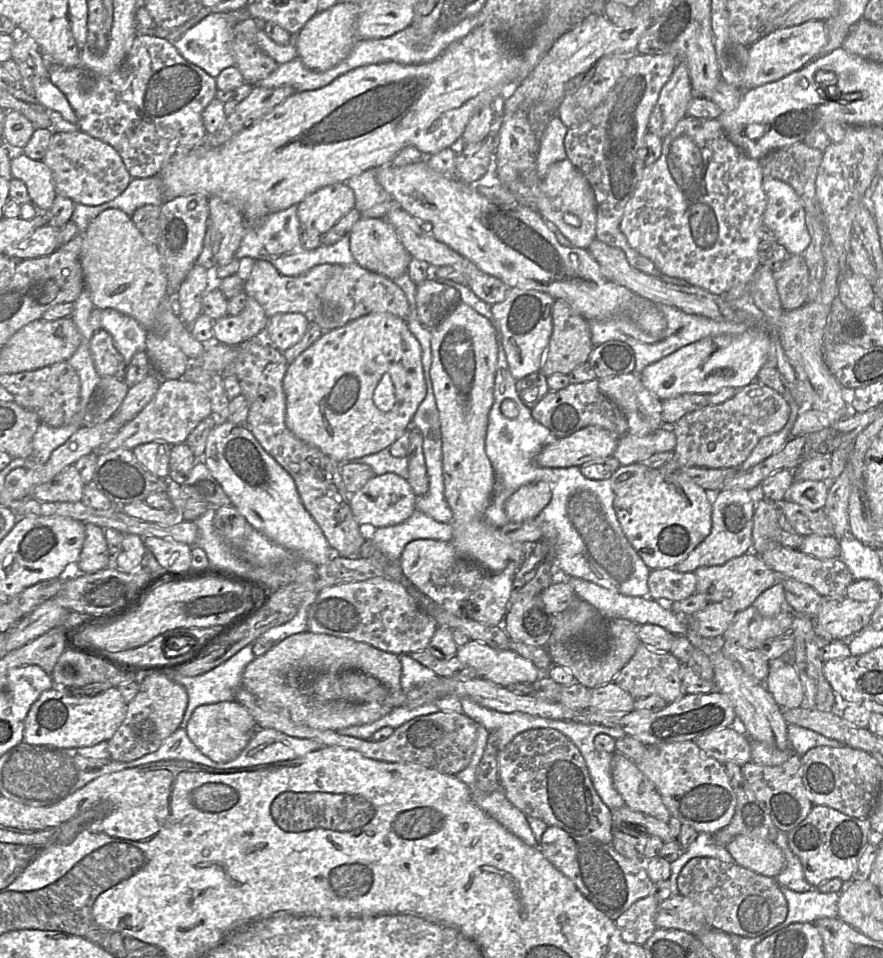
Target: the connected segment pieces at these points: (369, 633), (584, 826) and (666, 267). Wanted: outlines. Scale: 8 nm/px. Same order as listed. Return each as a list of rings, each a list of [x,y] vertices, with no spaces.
[[[373,578],[330,586],[321,590],[308,610],[307,631],[348,638],[366,643],[376,649],[395,655],[427,649],[436,629],[436,621],[421,608],[405,581]]]
[[[550,728],[529,729],[516,735],[498,751],[498,778],[507,799],[526,817],[542,820],[577,836],[590,837],[605,844],[613,840],[611,810],[597,794],[577,746],[560,731]]]
[[[684,116],[675,128],[662,141],[659,158],[649,166],[645,166],[635,191],[628,201],[620,229],[625,235],[628,244],[645,258],[649,259],[662,275],[680,278],[691,285],[716,295],[723,295],[726,291],[750,283],[757,268],[760,266],[758,247],[761,243],[760,229],[763,225],[763,216],[767,207],[767,198],[762,184],[764,176],[759,160],[745,155],[726,135],[721,123],[717,119],[699,119]]]

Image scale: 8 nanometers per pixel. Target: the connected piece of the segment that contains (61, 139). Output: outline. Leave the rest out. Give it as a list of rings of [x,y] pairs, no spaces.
[[[80,130],[53,133],[41,161],[52,172],[57,195],[83,205],[96,206],[109,202],[123,193],[133,180],[122,158],[112,146]]]

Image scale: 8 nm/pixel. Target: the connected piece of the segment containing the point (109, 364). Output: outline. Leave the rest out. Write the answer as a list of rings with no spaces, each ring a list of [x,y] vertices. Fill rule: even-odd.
[[[103,329],[95,331],[89,346],[96,372],[100,377],[124,377],[128,365],[116,349],[113,338],[107,331]]]

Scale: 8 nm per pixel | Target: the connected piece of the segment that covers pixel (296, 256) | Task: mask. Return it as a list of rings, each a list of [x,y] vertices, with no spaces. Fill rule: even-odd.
[[[292,205],[285,210],[268,215],[256,225],[248,226],[246,223],[246,233],[235,253],[235,258],[251,257],[255,260],[269,261],[285,276],[299,276],[321,264],[348,265],[355,263],[350,251],[349,235],[332,245],[322,244],[316,249],[308,250],[302,245],[302,233],[297,205]]]

